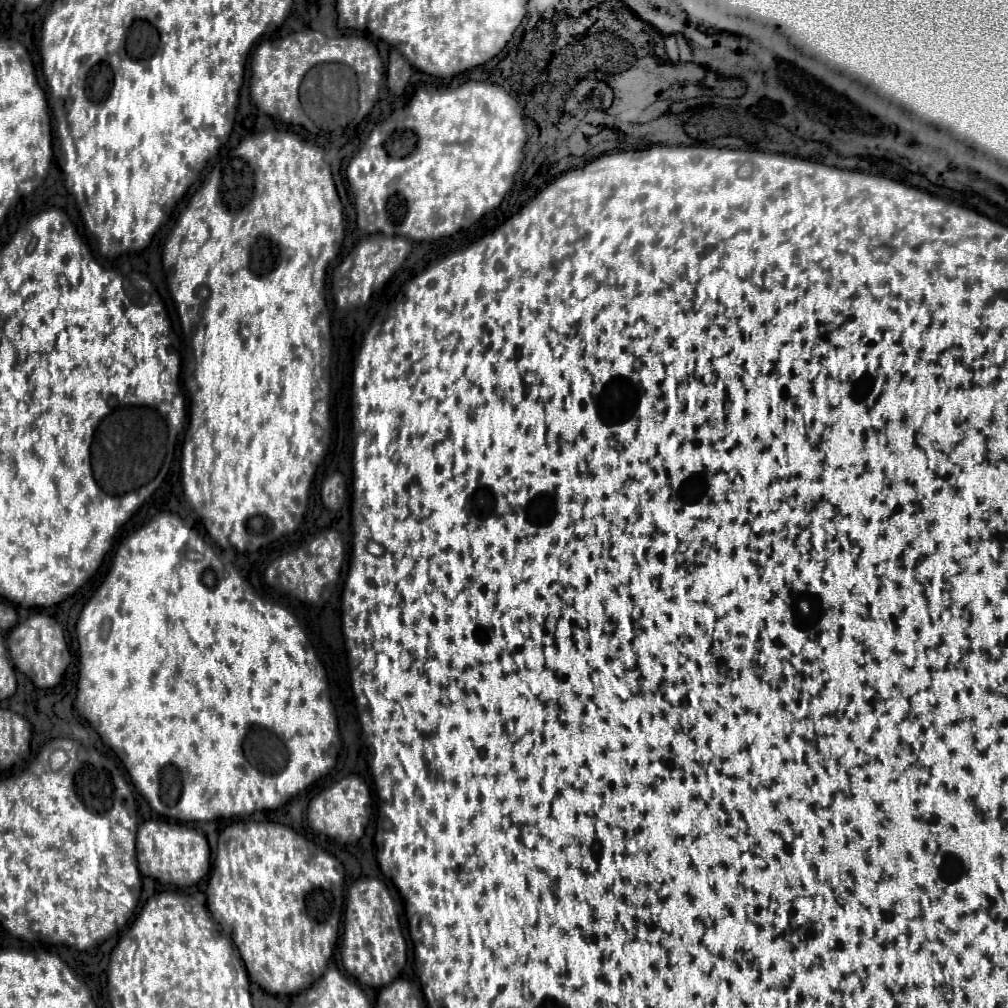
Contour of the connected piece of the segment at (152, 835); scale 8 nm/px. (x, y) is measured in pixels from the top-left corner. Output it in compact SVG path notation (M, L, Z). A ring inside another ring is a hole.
M163 818L146 820L138 826L136 839L139 872L143 876L155 878L161 884L173 884L179 888L195 886L201 878L207 876L211 868L207 838L185 824Z

